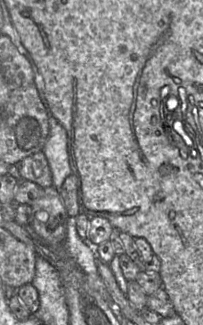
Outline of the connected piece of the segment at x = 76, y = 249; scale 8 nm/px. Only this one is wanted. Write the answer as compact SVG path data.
M68 217L67 219L65 249L86 275L91 275L95 279L100 279L103 285L106 286L98 273L96 264L97 251L93 246L87 245L80 238L76 228L75 217Z

